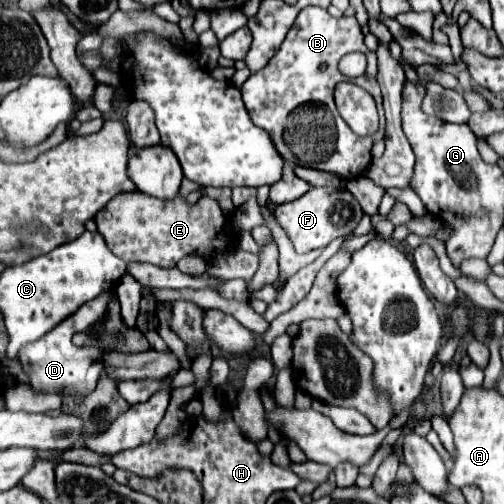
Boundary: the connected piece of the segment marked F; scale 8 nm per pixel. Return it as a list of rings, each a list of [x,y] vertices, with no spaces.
[[[311,188],[301,198],[293,200],[293,202],[279,204],[275,208],[275,218],[281,224],[281,228],[287,232],[287,236],[291,238],[295,250],[299,254],[305,254],[309,250],[325,248],[335,238],[341,238],[341,236],[351,234],[357,228],[357,224],[361,222],[363,212],[361,212],[359,202],[347,190]]]

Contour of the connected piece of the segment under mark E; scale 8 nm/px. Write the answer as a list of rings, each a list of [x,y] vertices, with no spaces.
[[[141,192],[121,194],[97,212],[95,224],[115,256],[127,262],[139,260],[161,268],[175,268],[175,264],[187,254],[199,254],[211,262],[235,246],[233,232],[225,230],[227,218],[223,212],[219,214],[219,204],[207,196],[201,196],[197,204],[189,206],[181,196],[175,200],[157,200]]]

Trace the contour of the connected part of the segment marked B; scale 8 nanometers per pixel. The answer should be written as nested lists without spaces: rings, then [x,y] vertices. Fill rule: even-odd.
[[[307,6],[299,12],[287,38],[283,40],[277,54],[269,60],[269,64],[257,74],[251,74],[247,78],[247,82],[241,86],[241,94],[253,124],[263,128],[271,136],[277,152],[285,162],[307,168],[315,168],[327,162],[327,168],[319,170],[341,176],[343,180],[353,180],[359,178],[361,172],[365,172],[367,166],[371,164],[373,138],[383,138],[385,134],[381,92],[375,76],[377,76],[375,52],[371,52],[363,44],[363,32],[357,18],[347,18],[347,16],[335,18],[319,6]],[[355,50],[363,52],[369,64],[365,76],[353,78],[353,84],[365,88],[375,98],[381,118],[379,130],[373,136],[369,134],[365,138],[351,132],[351,128],[339,116],[333,102],[335,84],[347,80],[337,70],[337,64],[345,54]],[[323,64],[327,66],[327,70],[321,70]],[[333,134],[335,134],[335,148],[331,140]]]

